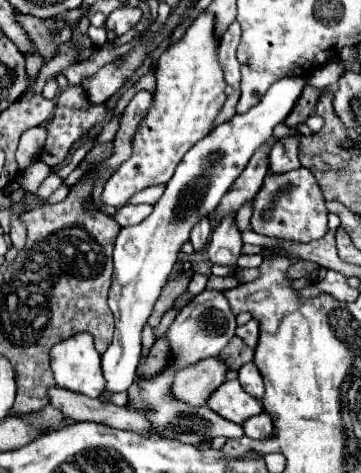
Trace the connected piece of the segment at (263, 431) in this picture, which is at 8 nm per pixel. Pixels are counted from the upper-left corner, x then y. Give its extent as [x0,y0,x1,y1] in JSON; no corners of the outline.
[243,411,273,439]

